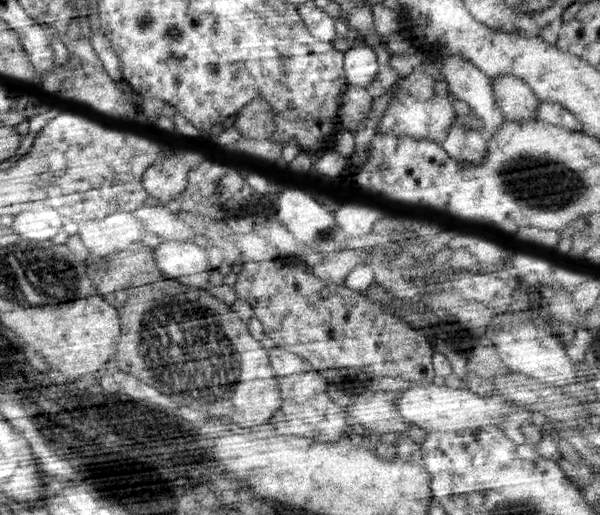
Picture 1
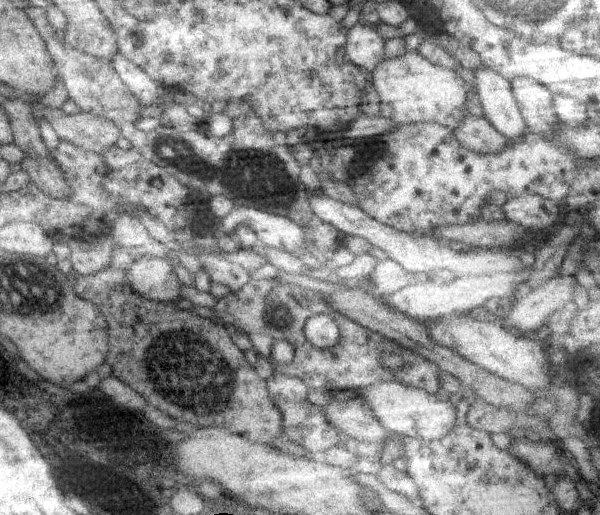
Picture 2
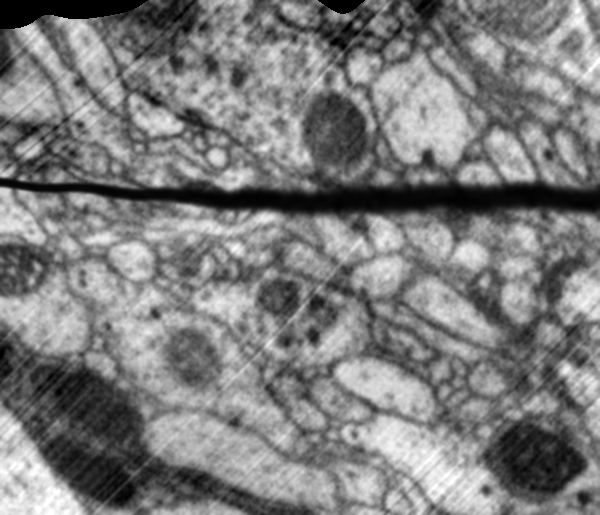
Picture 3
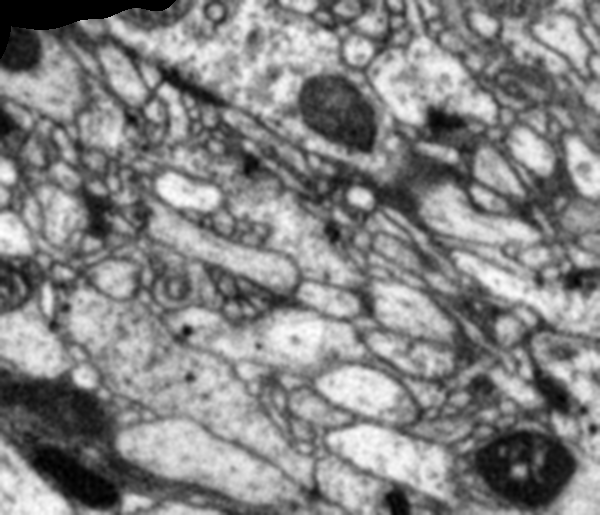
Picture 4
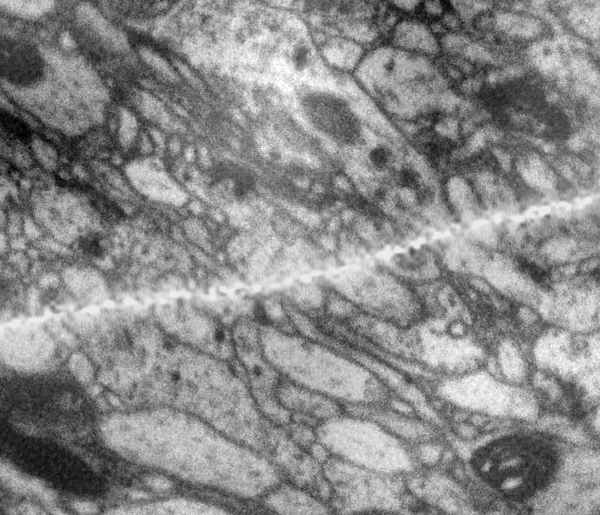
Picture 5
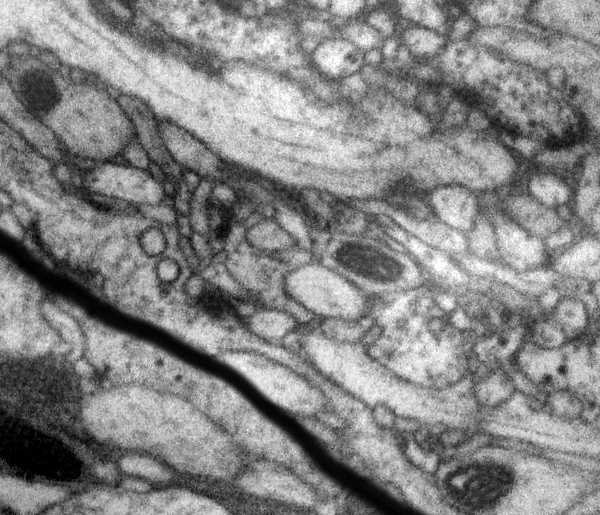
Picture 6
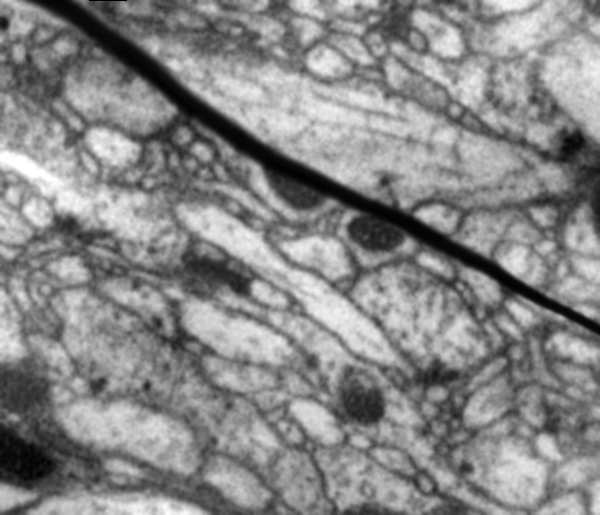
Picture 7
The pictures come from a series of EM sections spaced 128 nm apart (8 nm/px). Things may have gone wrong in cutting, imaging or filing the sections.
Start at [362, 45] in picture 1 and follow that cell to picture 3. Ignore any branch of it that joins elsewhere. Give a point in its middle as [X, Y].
[362, 65]

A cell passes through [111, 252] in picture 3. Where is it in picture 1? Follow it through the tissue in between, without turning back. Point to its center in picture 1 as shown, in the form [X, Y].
[185, 262]

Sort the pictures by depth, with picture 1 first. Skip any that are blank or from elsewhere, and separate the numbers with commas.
1, 2, 3, 4, 5, 6, 7

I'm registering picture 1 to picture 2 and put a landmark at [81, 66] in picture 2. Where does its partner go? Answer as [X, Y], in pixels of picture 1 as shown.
[74, 87]

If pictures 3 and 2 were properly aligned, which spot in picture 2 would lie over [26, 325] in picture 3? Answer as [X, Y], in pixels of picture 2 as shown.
[25, 347]

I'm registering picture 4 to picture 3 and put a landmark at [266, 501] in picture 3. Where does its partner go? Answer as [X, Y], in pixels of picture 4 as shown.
[266, 510]

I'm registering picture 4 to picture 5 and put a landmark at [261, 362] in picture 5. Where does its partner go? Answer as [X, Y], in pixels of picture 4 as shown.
[252, 364]

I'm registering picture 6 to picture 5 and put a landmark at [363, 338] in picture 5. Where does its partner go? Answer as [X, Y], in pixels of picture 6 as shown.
[345, 354]

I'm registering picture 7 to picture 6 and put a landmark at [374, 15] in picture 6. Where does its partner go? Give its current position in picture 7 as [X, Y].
[370, 21]

